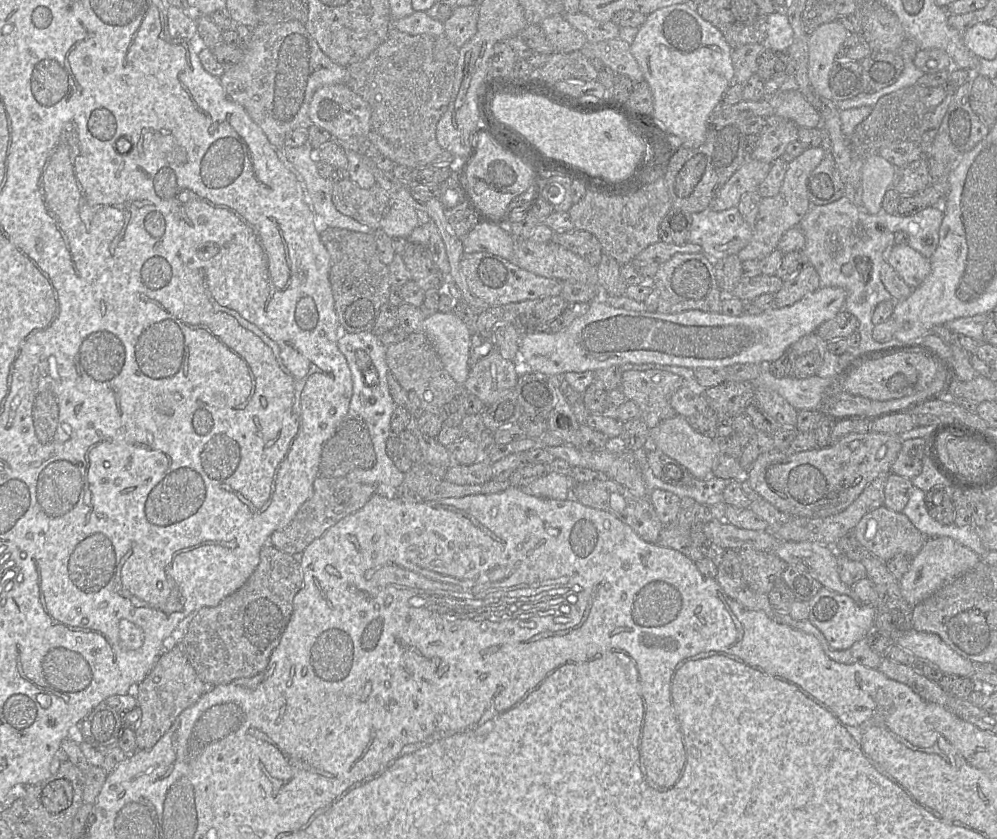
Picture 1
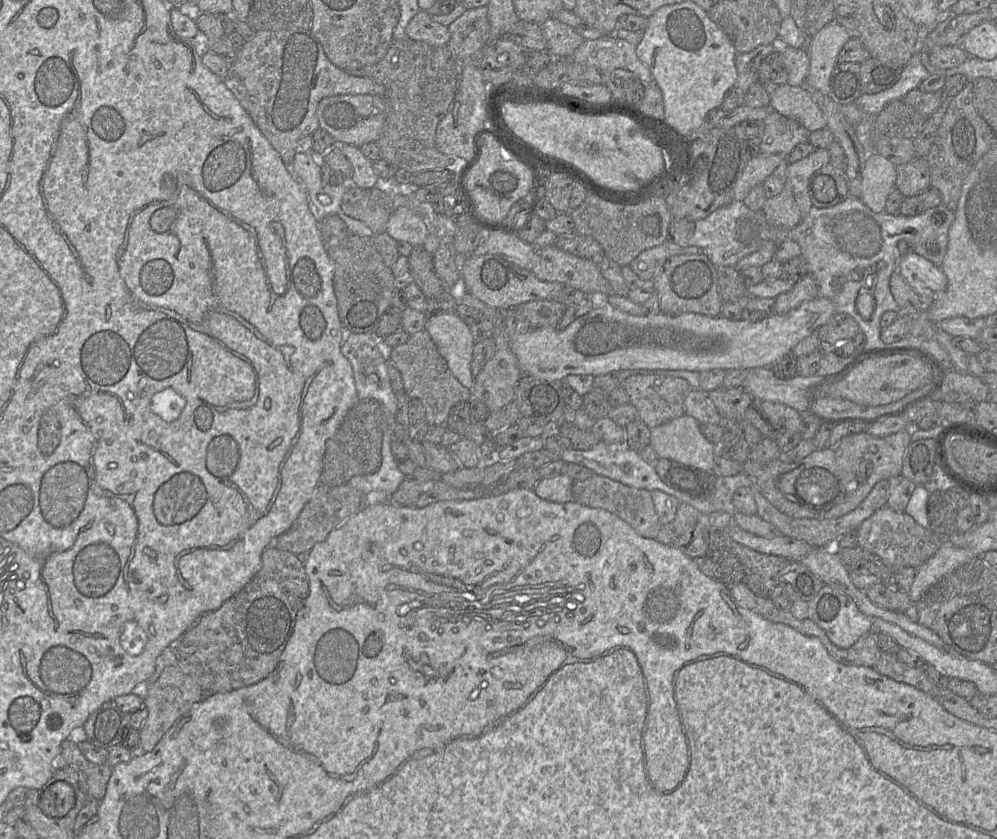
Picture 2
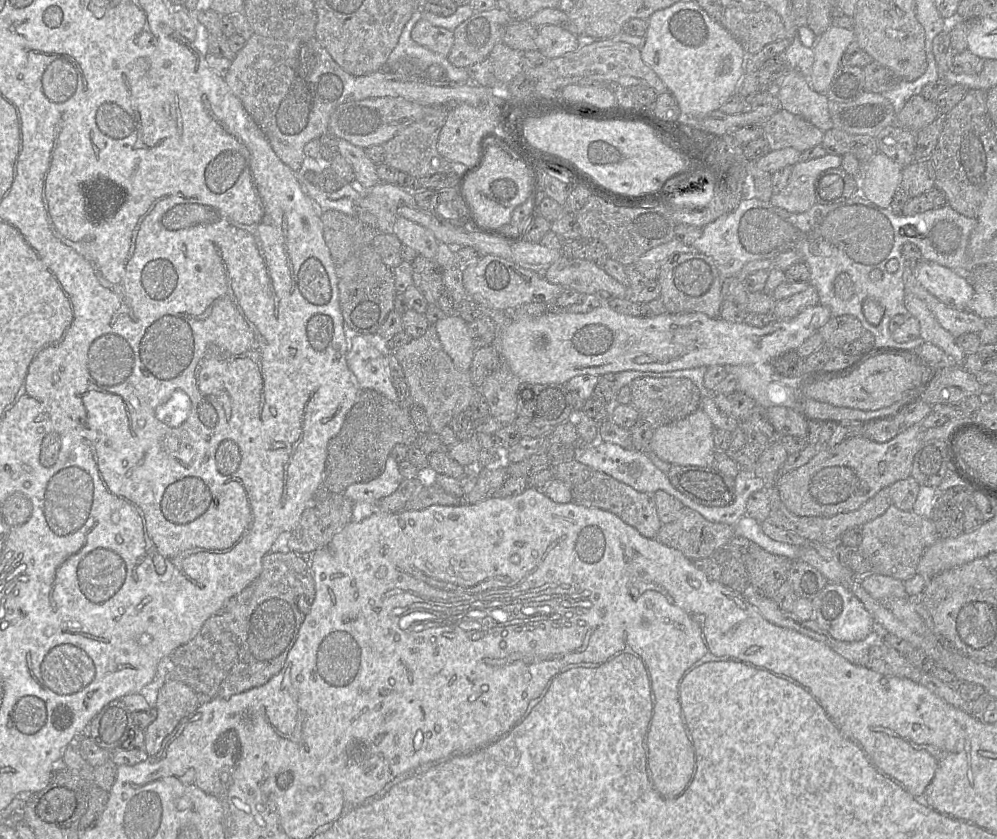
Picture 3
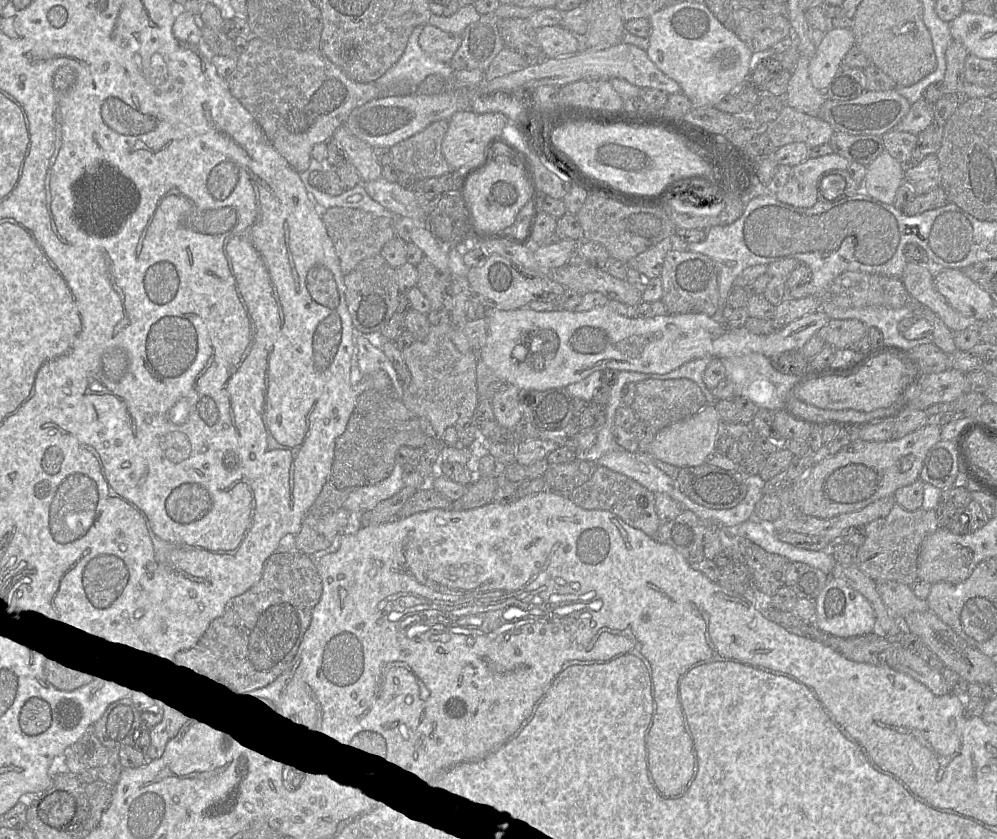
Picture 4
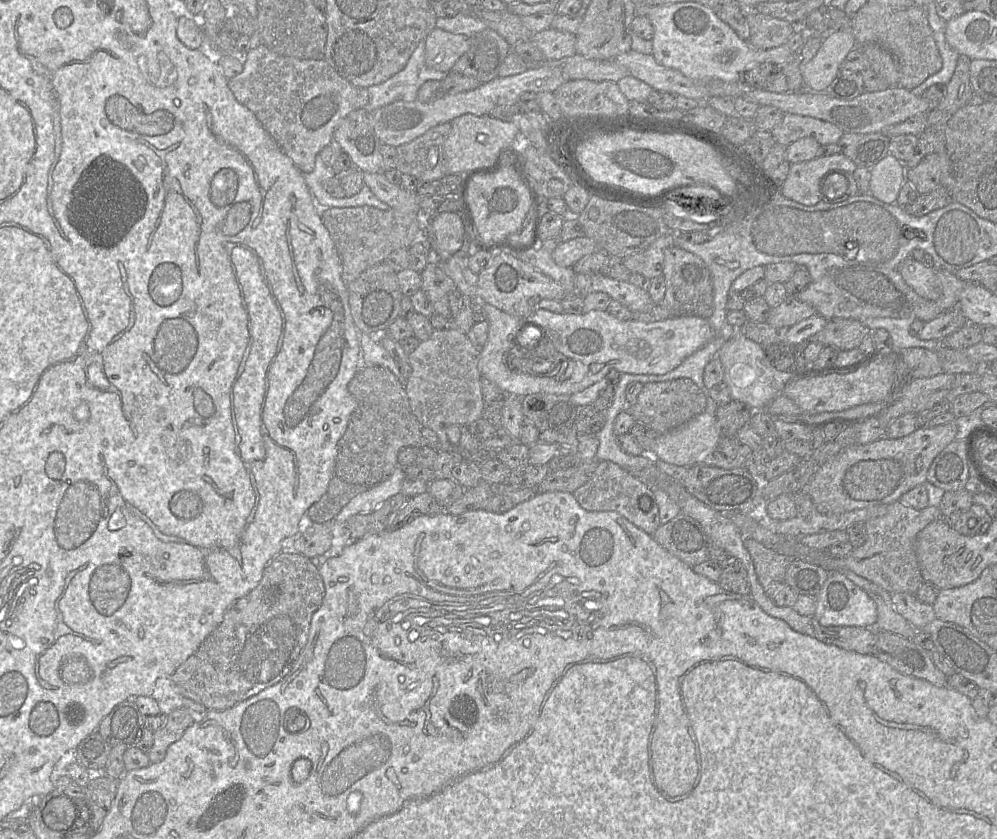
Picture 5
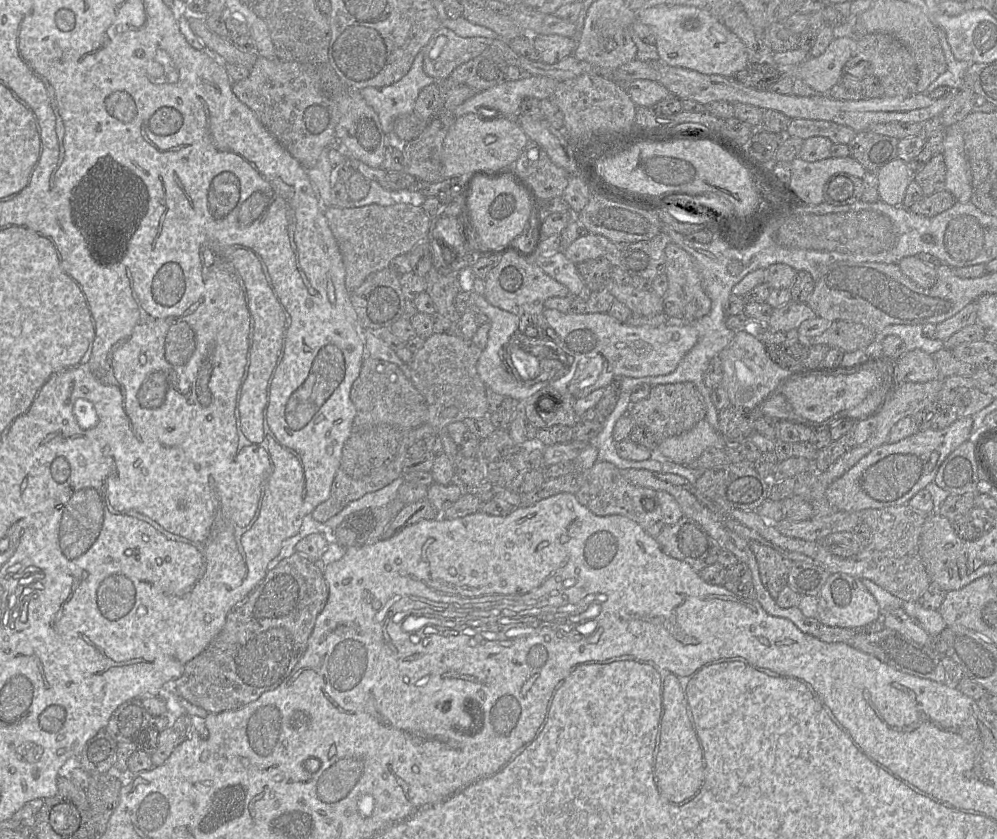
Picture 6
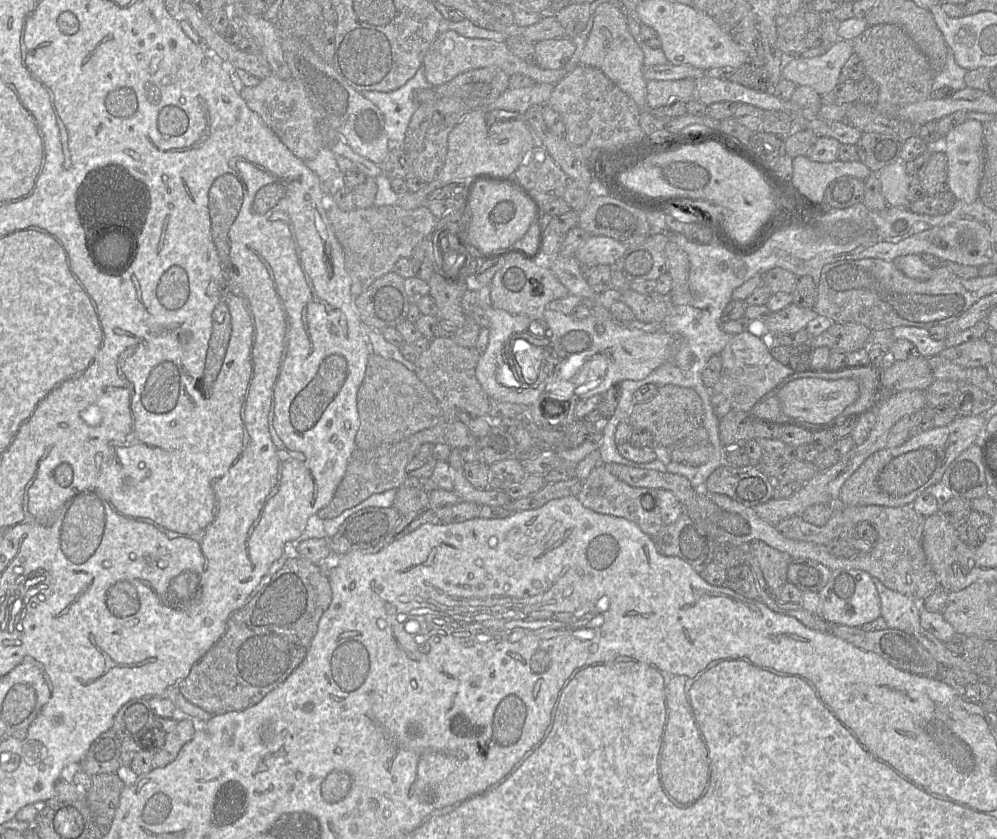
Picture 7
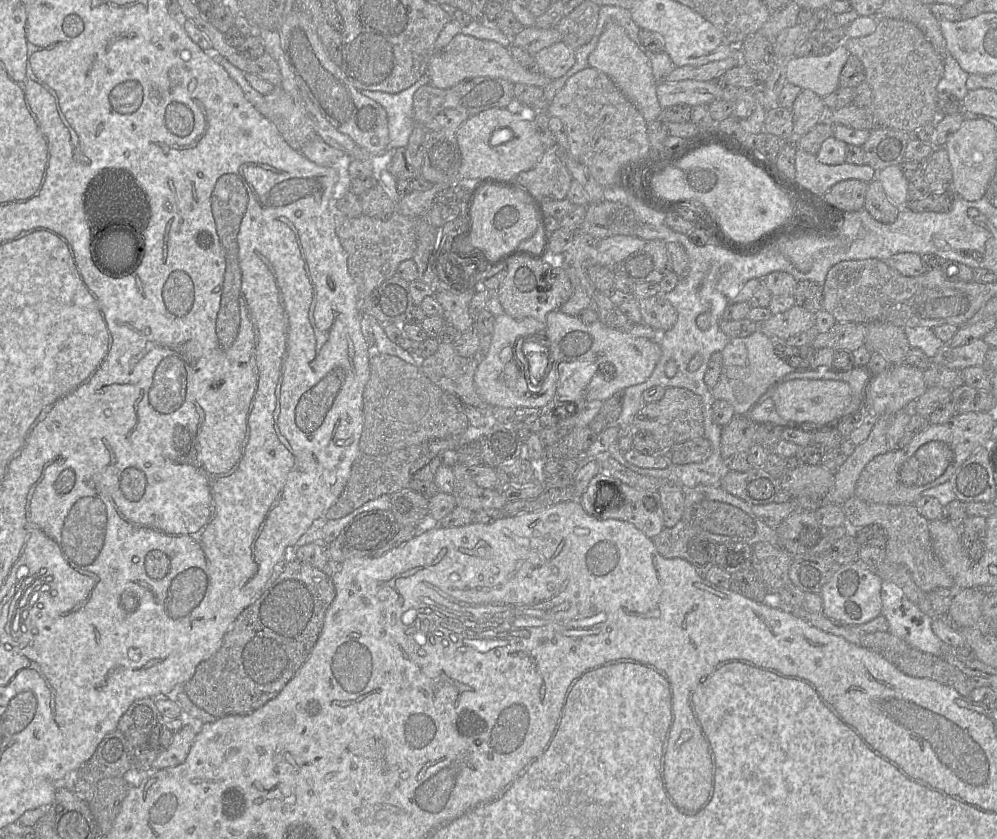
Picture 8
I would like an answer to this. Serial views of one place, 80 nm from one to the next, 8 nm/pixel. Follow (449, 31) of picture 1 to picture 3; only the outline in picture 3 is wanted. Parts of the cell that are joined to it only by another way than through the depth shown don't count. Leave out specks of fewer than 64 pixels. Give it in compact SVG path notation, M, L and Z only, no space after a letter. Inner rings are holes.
M495 7L488 11L474 12L471 17L462 22L454 31L454 43L448 55L451 64L461 68L486 59L494 46L502 41L504 28L512 21L507 9Z

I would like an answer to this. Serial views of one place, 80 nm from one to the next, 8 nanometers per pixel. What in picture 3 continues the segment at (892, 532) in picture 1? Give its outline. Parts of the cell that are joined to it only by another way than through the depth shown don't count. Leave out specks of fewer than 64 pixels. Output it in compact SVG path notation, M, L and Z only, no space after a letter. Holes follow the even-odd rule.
M893 504L884 514L861 527L862 541L858 549L870 562L872 573L906 581L917 574L922 554L940 537L931 519L921 517L913 511L902 511Z

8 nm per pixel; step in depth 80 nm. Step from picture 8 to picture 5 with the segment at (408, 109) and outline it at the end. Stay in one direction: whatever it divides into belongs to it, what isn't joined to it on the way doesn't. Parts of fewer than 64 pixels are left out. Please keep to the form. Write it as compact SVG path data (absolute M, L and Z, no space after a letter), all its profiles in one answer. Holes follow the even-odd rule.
M423 40L414 50L403 70L385 82L367 88L369 102L364 108L369 113L395 101L415 101L418 90L424 82L445 79L447 73L427 67L424 47Z

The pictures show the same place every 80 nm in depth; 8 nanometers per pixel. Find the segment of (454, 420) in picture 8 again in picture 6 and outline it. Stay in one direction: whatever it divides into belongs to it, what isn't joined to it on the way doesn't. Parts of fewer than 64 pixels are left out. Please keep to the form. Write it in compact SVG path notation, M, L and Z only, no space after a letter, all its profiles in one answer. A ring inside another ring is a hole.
M365 357L359 376L351 387L350 398L356 408L354 428L385 424L414 429L427 421L427 405L424 397L410 378L391 362Z

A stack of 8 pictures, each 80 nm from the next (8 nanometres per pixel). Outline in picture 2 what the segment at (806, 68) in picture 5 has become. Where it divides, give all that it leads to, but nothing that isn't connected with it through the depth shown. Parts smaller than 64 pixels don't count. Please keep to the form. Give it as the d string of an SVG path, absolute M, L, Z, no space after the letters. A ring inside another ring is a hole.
M834 22L826 25L814 36L807 35L807 52L810 59L810 66L806 79L806 84L808 86L820 91L823 95L828 95L829 79L833 69L838 63L838 55L852 35L854 34Z

